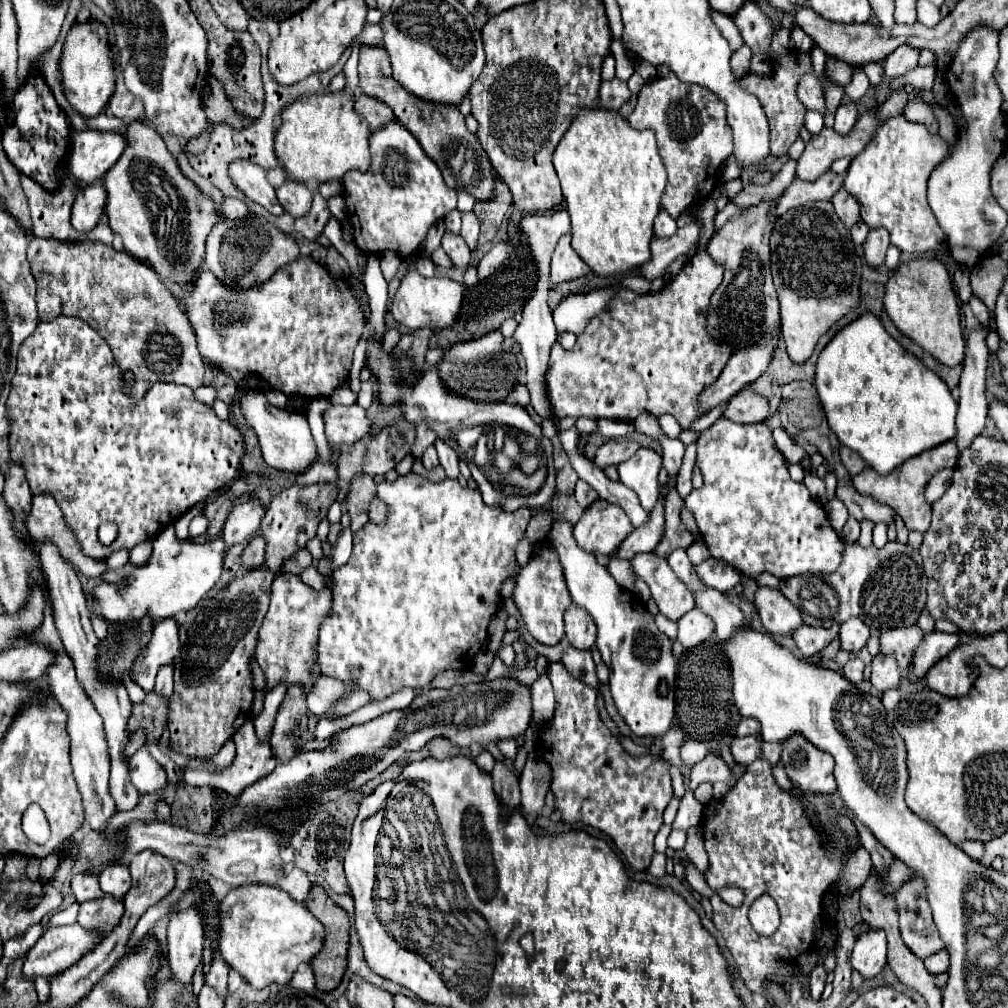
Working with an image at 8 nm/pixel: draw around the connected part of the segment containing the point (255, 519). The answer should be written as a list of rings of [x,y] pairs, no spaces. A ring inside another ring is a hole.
[[[249,497],[249,499],[237,503],[225,521],[223,541],[229,547],[245,541],[259,529],[263,517],[265,517],[265,507],[259,497]]]

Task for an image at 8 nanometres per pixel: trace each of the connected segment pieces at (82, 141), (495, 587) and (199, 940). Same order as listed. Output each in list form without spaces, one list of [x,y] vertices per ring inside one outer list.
[[[89,129],[89,131],[73,133],[71,145],[73,145],[73,149],[69,149],[69,155],[67,155],[67,161],[65,161],[65,171],[69,175],[73,175],[75,179],[91,185],[91,183],[103,179],[103,175],[117,163],[117,159],[123,155],[123,149],[127,147],[127,139],[119,131]]]
[[[407,473],[403,477],[397,477],[393,483],[387,483],[385,487],[377,485],[377,497],[387,505],[387,519],[383,523],[365,523],[355,535],[353,535],[353,553],[347,565],[335,571],[335,587],[333,587],[333,609],[323,621],[319,629],[319,667],[321,673],[330,678],[339,679],[343,683],[353,683],[359,689],[367,691],[371,699],[385,699],[397,689],[403,687],[427,687],[429,681],[435,677],[435,673],[445,669],[467,669],[469,661],[481,651],[481,647],[487,643],[487,627],[493,619],[493,613],[499,609],[499,589],[501,583],[515,571],[515,545],[525,533],[525,527],[529,523],[531,509],[519,507],[517,511],[503,511],[501,507],[489,507],[483,503],[481,493],[475,489],[461,487],[455,479],[445,479],[441,483],[433,483],[419,477],[417,473]]]
[[[195,907],[177,909],[167,929],[169,973],[179,983],[189,983],[203,955],[203,921]]]

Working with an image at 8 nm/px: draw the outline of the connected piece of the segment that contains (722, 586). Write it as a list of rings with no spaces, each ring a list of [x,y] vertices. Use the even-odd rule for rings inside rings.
[[[713,557],[705,559],[699,565],[693,565],[693,571],[697,573],[699,581],[705,587],[711,587],[711,589],[717,589],[717,591],[733,589],[741,579],[741,573],[737,569],[729,567],[727,563],[721,563],[719,559],[713,559]]]

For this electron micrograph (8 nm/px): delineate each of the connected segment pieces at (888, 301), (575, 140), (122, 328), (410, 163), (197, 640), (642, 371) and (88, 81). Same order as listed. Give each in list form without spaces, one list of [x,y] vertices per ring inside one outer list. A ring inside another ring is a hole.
[[[913,259],[899,265],[885,285],[883,305],[897,329],[919,343],[943,365],[957,367],[963,361],[965,339],[959,319],[959,303],[943,263],[937,259]]]
[[[581,107],[553,153],[553,165],[561,179],[563,197],[571,215],[571,245],[577,255],[601,277],[635,271],[647,263],[651,259],[649,243],[653,239],[653,221],[659,213],[659,201],[667,181],[653,131],[633,129],[617,111],[607,111],[603,107]]]
[[[37,239],[29,241],[27,257],[31,263],[31,273],[37,283],[37,311],[39,321],[51,321],[57,315],[75,315],[89,323],[111,347],[113,357],[121,373],[133,373],[135,381],[131,387],[125,387],[123,393],[141,401],[143,393],[157,381],[169,381],[187,387],[201,387],[205,377],[205,365],[197,351],[197,341],[193,335],[193,327],[183,311],[183,307],[171,297],[165,283],[159,279],[151,267],[141,261],[135,261],[125,251],[113,251],[109,255],[109,245],[101,241],[77,241],[77,243],[61,243],[57,239]]]
[[[391,121],[387,127],[371,133],[371,169],[367,173],[349,171],[343,175],[343,197],[347,203],[347,217],[353,225],[353,241],[367,255],[379,255],[383,251],[395,251],[401,257],[417,255],[421,243],[427,237],[427,231],[433,223],[443,219],[449,211],[457,209],[457,191],[449,189],[443,183],[441,171],[437,165],[425,155],[417,139],[401,127],[401,123]]]
[[[261,565],[257,569],[245,571],[241,579],[233,579],[223,587],[213,599],[207,599],[203,609],[191,621],[187,631],[187,641],[181,647],[181,653],[175,661],[175,685],[169,699],[169,731],[171,747],[185,757],[207,757],[217,755],[223,743],[233,737],[233,733],[251,717],[253,705],[253,677],[251,661],[255,659],[257,633],[269,609],[269,587],[277,573]]]
[[[703,249],[693,259],[689,259],[679,275],[673,277],[657,293],[639,295],[631,289],[619,287],[607,307],[599,315],[589,319],[585,331],[577,335],[577,343],[573,349],[565,351],[559,343],[555,343],[551,349],[547,387],[557,419],[589,417],[635,421],[641,413],[651,413],[653,417],[671,413],[683,429],[689,429],[695,419],[707,413],[699,405],[701,391],[717,381],[733,353],[729,341],[719,343],[719,339],[715,339],[707,331],[709,301],[715,289],[721,285],[721,279],[723,267],[717,265]]]
[[[99,21],[75,23],[65,39],[63,55],[61,55],[61,71],[63,71],[63,89],[65,97],[73,109],[77,109],[85,119],[97,117],[109,103],[115,93],[115,67],[109,57],[109,39],[107,27]]]

